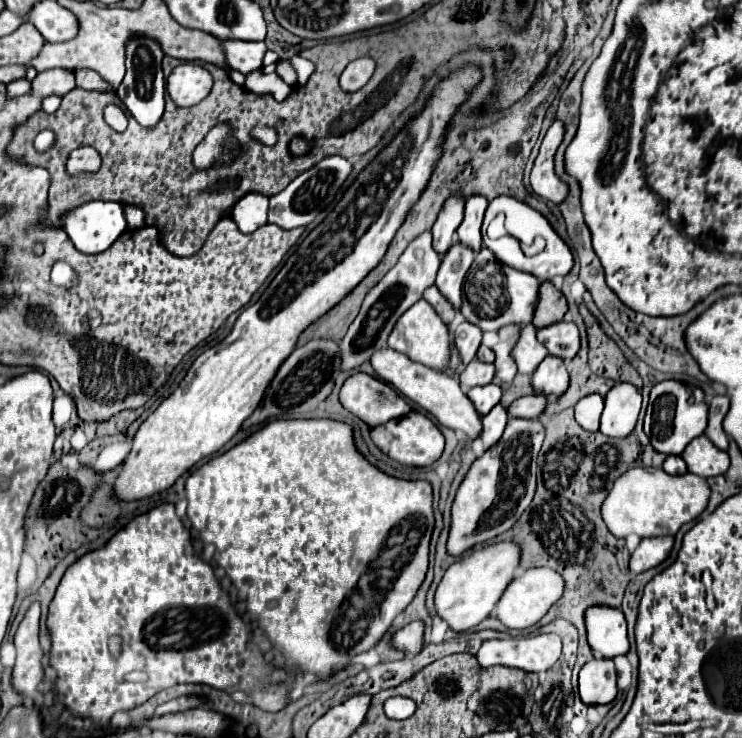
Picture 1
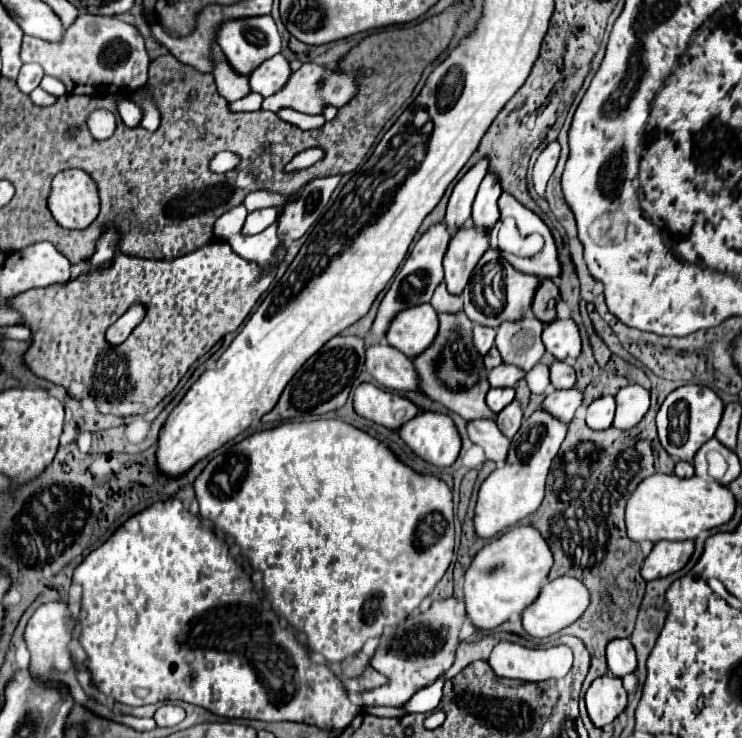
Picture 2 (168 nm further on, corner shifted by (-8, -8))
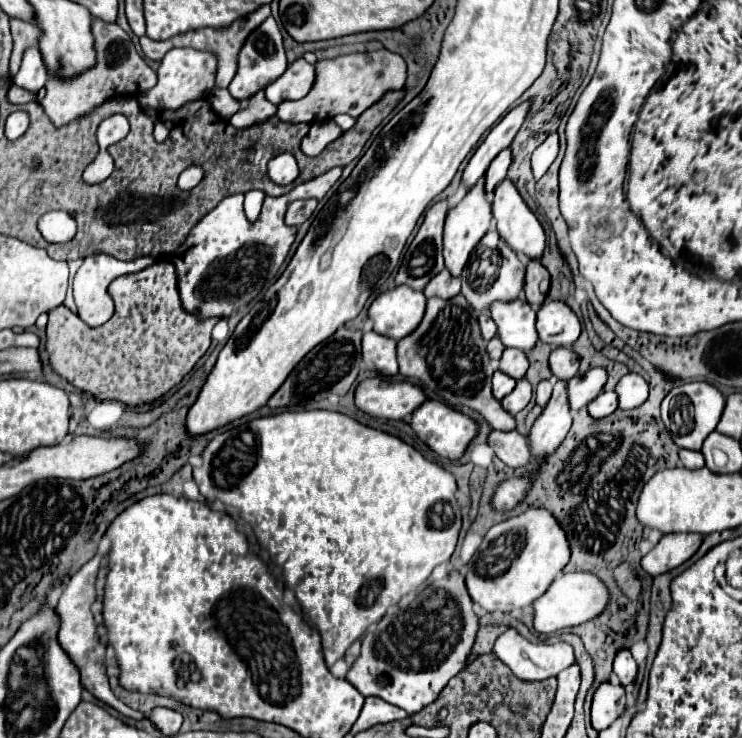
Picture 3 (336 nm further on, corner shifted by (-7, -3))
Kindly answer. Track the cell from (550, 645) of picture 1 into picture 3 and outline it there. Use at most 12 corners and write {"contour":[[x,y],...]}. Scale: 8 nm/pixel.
{"contour":[[515,628],[493,652],[523,680],[547,680],[575,662],[571,644],[535,644]]}

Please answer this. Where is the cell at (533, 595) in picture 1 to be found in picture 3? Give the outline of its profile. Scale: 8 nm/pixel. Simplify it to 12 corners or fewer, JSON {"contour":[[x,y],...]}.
{"contour":[[591,572],[559,574],[535,600],[535,630],[597,618],[607,586]]}

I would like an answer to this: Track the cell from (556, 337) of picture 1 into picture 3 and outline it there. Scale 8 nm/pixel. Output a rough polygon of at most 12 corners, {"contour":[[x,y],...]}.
{"contour":[[561,300],[537,310],[539,340],[571,348],[581,324]]}

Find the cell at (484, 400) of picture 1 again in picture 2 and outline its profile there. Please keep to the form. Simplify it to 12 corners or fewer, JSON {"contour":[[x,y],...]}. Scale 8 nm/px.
{"contour":[[512,387],[490,389],[486,405],[498,415],[514,399]]}

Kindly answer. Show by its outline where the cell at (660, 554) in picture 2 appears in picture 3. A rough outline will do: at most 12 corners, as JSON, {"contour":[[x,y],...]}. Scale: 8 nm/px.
{"contour":[[665,534],[643,556],[651,576],[665,574],[699,550],[701,534]]}

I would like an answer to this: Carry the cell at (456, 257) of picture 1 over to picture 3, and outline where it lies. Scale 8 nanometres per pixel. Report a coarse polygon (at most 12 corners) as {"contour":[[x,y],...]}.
{"contour":[[485,176],[447,212],[445,268],[459,276],[491,226]]}

